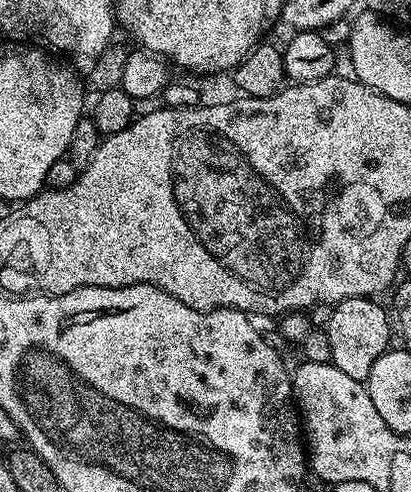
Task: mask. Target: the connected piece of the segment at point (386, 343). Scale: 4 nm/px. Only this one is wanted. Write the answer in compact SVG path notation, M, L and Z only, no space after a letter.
M370 297L346 299L333 308L331 317L324 330L328 333L328 345L332 345L330 362L340 373L348 373L348 377L364 381L372 373L372 365L391 346L392 319L387 311Z

